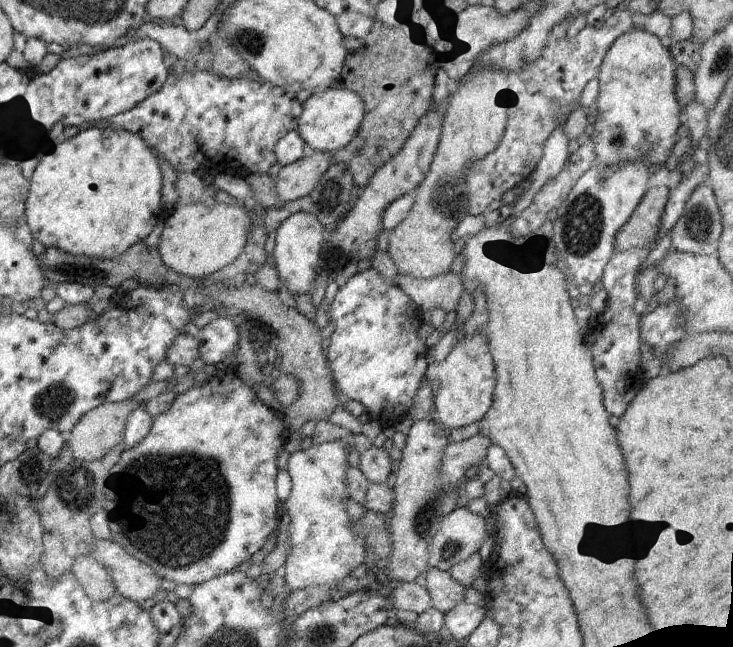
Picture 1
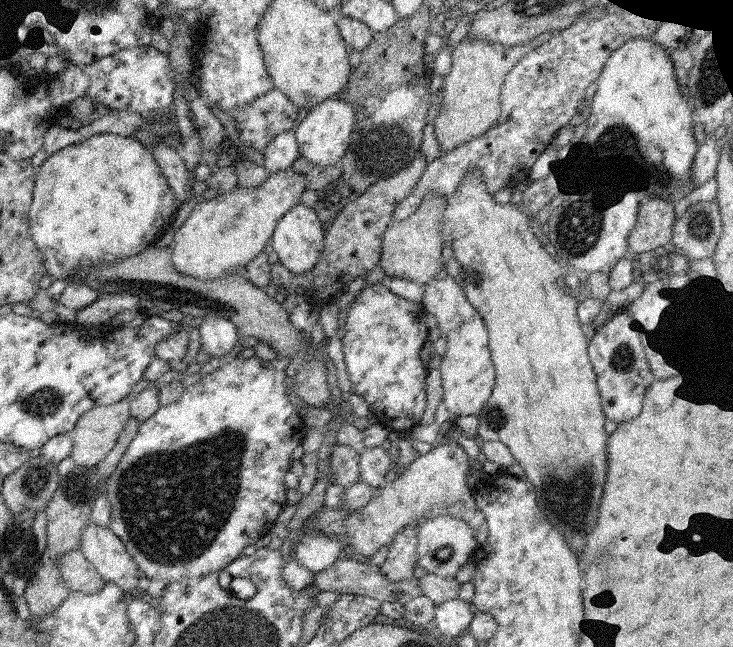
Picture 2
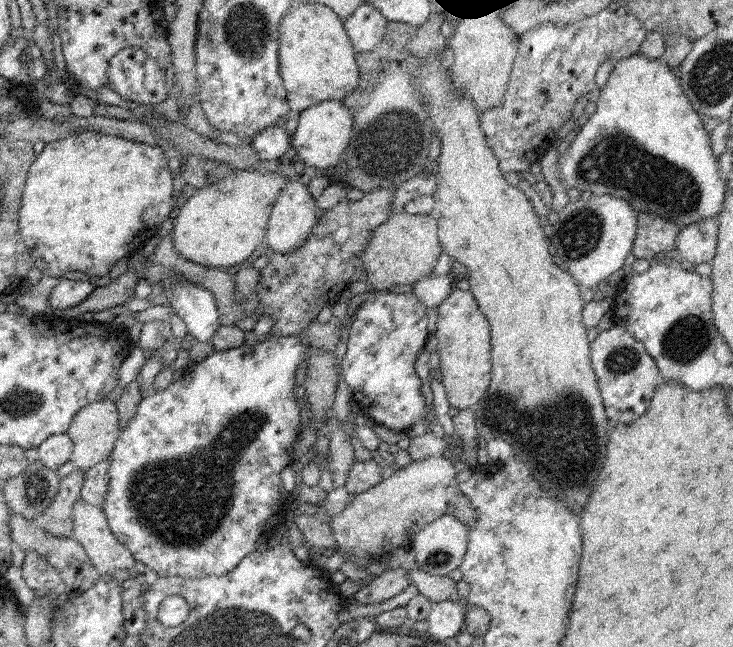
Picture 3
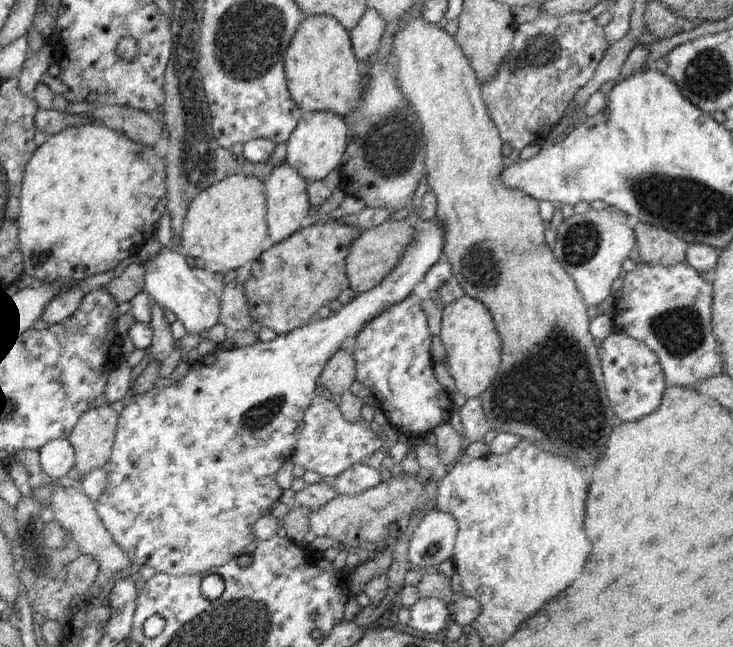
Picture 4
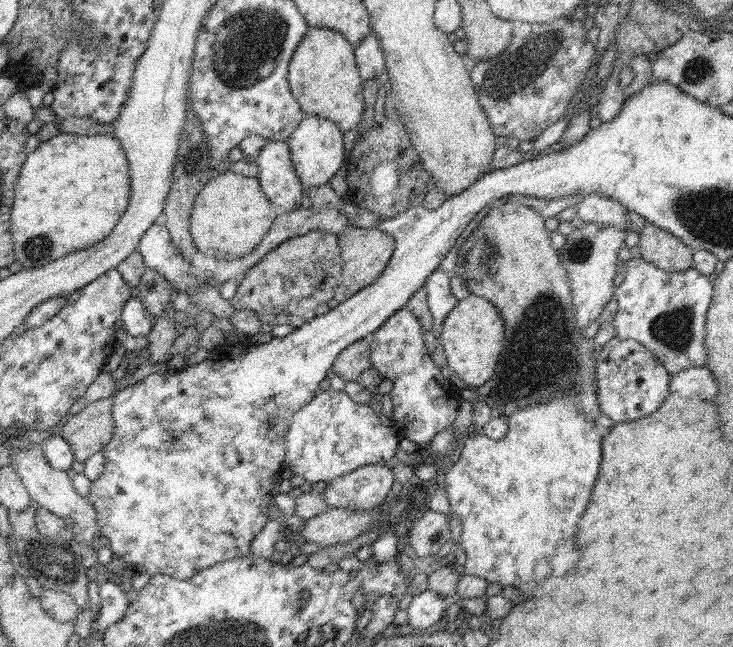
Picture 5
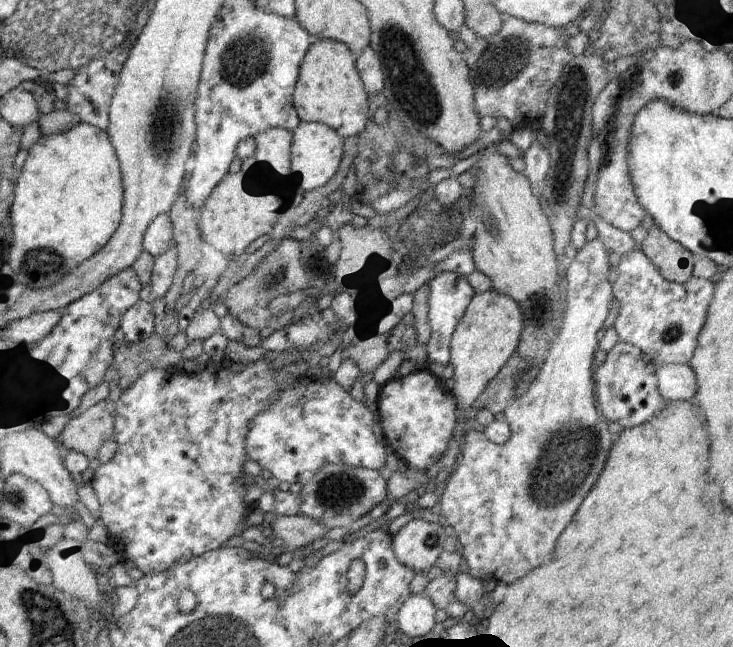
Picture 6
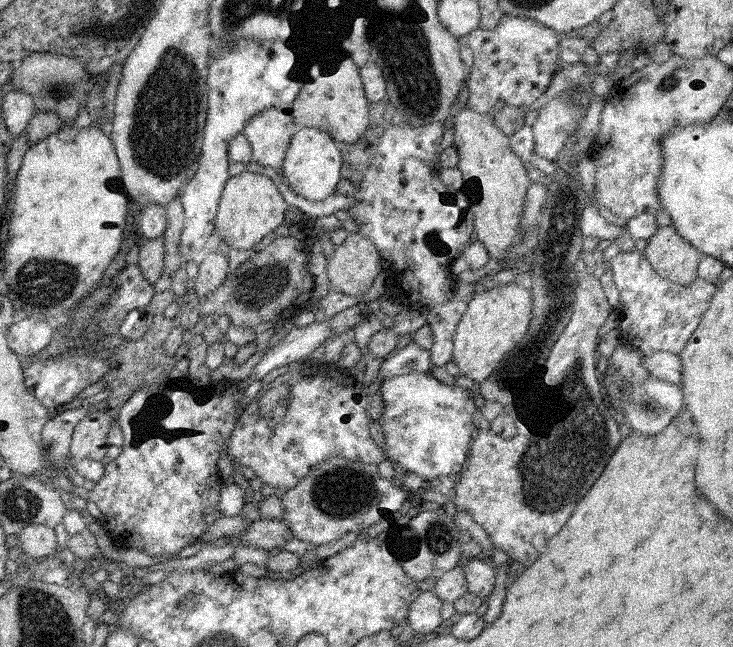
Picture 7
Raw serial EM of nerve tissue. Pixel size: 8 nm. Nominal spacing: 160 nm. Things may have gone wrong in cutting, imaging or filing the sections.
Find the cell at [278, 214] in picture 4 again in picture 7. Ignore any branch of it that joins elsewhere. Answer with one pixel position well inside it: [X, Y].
[271, 133]

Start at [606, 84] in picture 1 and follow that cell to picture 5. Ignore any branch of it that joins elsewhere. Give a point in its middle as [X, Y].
[188, 487]

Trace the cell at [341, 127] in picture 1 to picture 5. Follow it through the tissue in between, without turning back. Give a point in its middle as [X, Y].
[317, 151]

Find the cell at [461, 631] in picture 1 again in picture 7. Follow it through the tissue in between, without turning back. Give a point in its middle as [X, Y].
[424, 617]

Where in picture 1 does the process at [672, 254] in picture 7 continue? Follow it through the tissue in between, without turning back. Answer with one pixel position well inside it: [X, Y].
[640, 231]

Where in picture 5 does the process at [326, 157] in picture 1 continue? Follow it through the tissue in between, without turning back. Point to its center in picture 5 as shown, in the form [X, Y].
[233, 213]

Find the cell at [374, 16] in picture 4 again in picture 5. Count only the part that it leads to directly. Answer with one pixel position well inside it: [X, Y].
[370, 58]

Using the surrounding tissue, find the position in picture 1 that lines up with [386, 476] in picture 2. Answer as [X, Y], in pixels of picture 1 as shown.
[383, 480]

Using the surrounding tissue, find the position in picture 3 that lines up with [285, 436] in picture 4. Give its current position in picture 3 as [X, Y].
[282, 439]

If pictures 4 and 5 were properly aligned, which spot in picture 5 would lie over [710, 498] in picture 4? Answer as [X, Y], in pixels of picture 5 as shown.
[711, 490]

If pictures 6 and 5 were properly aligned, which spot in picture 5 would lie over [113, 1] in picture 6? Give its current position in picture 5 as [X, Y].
[110, 11]

